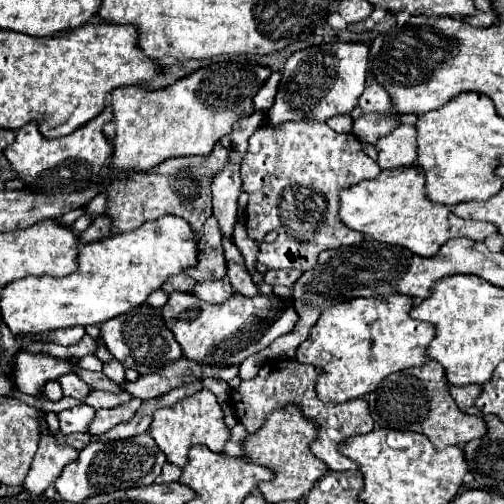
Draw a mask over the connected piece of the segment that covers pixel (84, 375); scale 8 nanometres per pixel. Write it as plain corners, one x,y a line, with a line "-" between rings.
75,369
75,373
85,381
89,383
93,389
103,389
103,391
111,391
115,395
119,395
123,389
119,387
119,383
111,381
105,373
97,373
97,371
83,371
83,369

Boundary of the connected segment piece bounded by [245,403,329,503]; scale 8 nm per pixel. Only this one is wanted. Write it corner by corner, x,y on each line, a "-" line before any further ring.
295,403
275,409
267,417
265,425
245,439
245,457
275,469
273,481
259,483
259,491
269,503
301,499
311,491
313,483
317,483
321,475
329,473
329,467
309,451
309,443
313,443
313,439
317,439
317,425
311,419
305,419

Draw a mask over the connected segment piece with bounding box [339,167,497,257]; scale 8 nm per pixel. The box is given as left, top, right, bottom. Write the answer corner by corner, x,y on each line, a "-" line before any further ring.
401,167
381,171
377,179
361,181
355,187
341,191
341,221
355,231
361,231
377,241
407,247
421,257
433,257
439,247
453,237
469,237
473,241
483,241
497,233
491,223
465,221
453,215
451,207
433,203
425,195
425,175
419,167

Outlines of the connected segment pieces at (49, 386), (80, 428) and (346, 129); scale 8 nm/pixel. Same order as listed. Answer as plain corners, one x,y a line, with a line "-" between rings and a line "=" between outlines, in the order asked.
51,381
51,383
45,383
45,389
41,389
41,395
51,399
51,401
59,401
63,397
63,391
61,391
61,385
=
87,403
83,405
77,405
77,407
71,407
71,409
65,409
59,415
59,423
61,423
61,431
63,433
87,433
89,431
89,423
93,423
93,415
95,415
95,409
=
337,115
327,121
327,125
337,133
351,133
353,131
353,119
349,115

